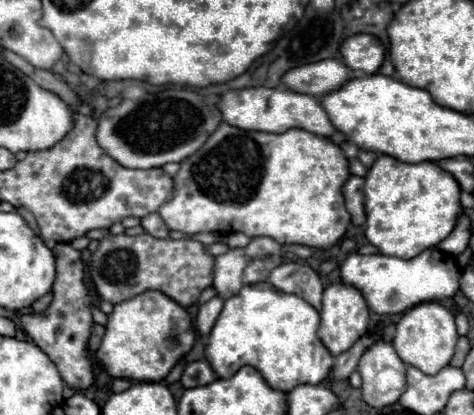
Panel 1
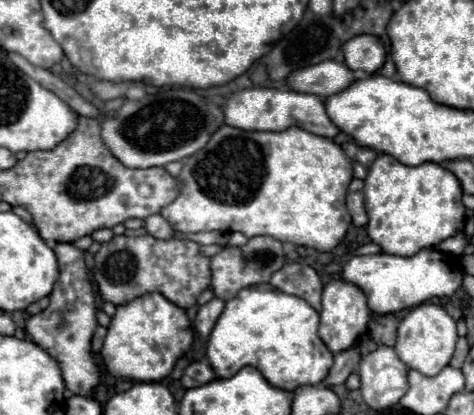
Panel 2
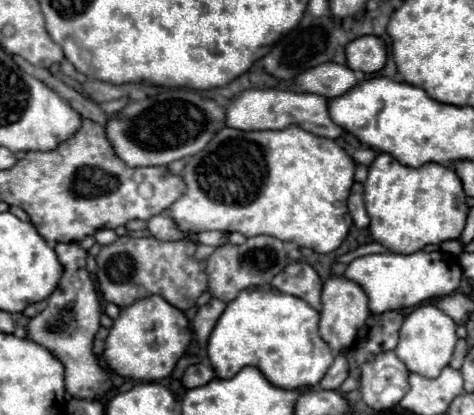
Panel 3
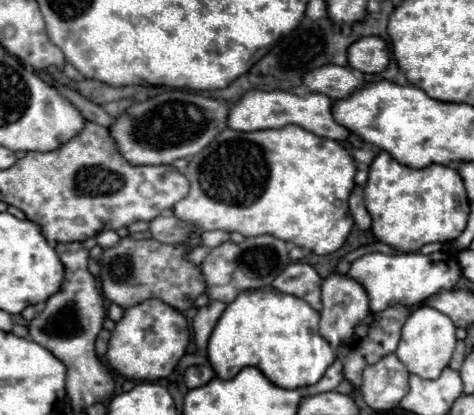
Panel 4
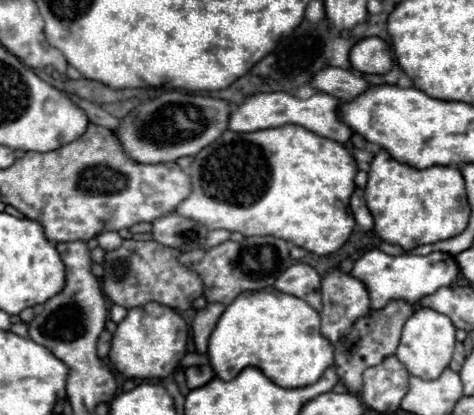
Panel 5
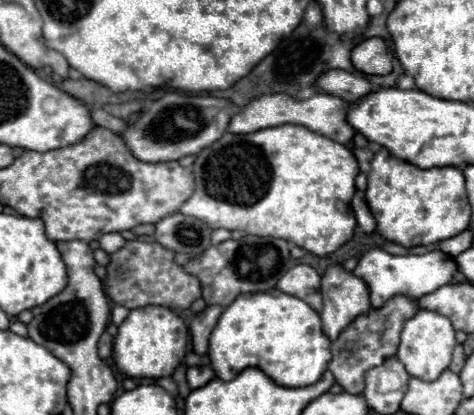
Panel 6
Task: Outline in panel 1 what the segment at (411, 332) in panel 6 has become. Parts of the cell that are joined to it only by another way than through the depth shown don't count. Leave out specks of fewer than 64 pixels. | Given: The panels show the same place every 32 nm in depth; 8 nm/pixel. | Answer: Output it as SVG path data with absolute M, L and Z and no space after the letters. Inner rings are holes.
M424 302L418 304L416 308L410 308L400 318L392 338L392 346L398 352L398 356L404 360L404 364L416 366L424 374L436 374L450 364L454 356L456 340L458 340L458 332L454 324L454 314L440 302Z

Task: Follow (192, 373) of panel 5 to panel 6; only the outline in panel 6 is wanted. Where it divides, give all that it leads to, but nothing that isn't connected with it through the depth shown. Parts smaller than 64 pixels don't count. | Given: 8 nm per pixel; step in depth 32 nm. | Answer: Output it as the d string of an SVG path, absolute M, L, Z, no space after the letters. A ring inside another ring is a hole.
M196 366L196 368L188 368L186 378L188 378L188 386L194 390L194 388L200 388L200 386L208 384L208 380L214 378L214 370L212 370L210 366Z

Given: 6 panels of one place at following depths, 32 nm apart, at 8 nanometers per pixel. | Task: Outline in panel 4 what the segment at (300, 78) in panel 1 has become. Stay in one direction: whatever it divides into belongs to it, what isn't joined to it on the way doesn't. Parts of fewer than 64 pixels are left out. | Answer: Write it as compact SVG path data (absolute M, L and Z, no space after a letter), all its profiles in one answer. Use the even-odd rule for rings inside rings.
M326 64L308 72L304 76L304 84L310 92L318 92L338 100L356 92L364 82L348 66Z

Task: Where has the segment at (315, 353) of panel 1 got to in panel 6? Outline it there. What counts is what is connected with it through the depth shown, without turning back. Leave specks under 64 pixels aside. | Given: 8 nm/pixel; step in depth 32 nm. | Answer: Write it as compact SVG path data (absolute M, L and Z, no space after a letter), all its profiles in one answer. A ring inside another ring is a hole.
M280 290L240 294L222 312L210 336L208 356L220 380L234 380L244 368L254 366L286 388L314 384L332 360L330 340L322 332L318 312Z

